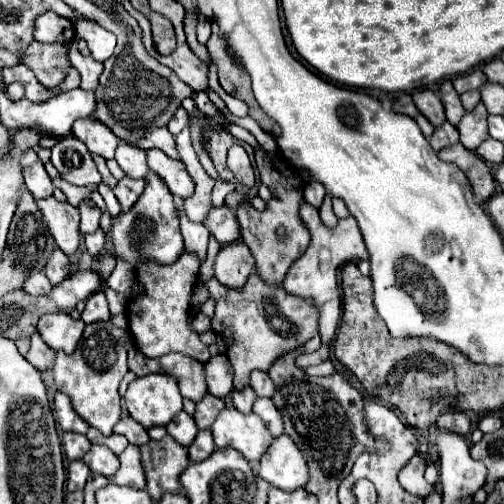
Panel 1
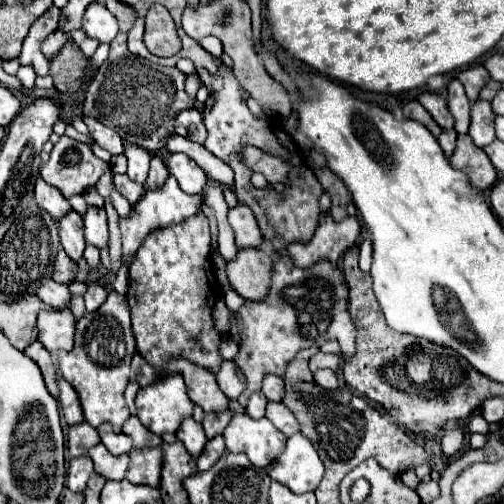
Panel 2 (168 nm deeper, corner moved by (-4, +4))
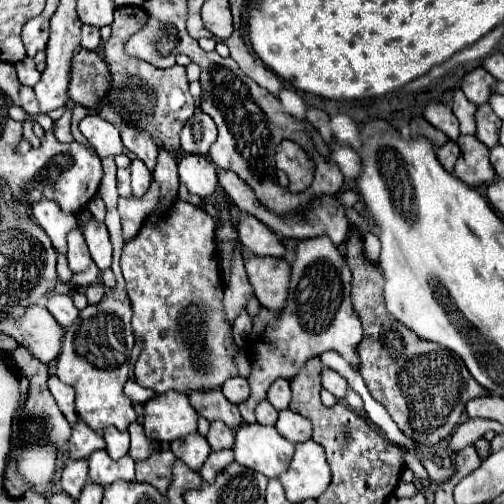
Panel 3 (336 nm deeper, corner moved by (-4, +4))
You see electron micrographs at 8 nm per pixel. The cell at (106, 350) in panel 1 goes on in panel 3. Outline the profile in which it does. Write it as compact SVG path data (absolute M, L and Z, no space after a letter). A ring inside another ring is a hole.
M119 274L117 286L111 288L99 304L81 310L79 318L67 328L63 350L57 358L59 380L75 388L75 410L79 418L95 432L101 432L107 426L115 426L117 430L125 432L127 426L137 420L131 400L125 400L123 392L133 344L135 340L131 332L131 304L125 292L123 276Z

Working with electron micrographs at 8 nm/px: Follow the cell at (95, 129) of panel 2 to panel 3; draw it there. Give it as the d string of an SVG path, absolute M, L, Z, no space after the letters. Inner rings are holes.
M85 116L79 124L79 130L83 132L83 136L87 138L87 142L95 148L95 152L101 158L109 158L109 156L117 156L123 154L123 142L119 136L119 130L105 122L99 116Z

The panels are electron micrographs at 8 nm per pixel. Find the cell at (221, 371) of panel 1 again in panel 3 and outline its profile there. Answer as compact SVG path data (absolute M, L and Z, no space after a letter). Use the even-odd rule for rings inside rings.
M235 376L235 378L225 380L225 384L221 388L223 388L223 394L227 396L227 400L233 402L233 404L245 402L249 398L249 384L241 376Z

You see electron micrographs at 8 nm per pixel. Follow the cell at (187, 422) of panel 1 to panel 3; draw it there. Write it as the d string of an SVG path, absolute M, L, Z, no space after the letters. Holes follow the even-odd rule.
M193 432L191 436L183 436L181 440L171 442L171 450L173 454L183 460L191 470L199 470L205 462L205 458L209 456L211 448L205 436L201 436L199 432Z

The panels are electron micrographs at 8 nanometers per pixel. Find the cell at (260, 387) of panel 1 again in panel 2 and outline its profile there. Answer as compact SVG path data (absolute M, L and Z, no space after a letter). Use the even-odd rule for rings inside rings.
M265 376L265 380L263 380L263 394L271 402L281 402L283 396L285 396L283 378L279 378L279 376Z

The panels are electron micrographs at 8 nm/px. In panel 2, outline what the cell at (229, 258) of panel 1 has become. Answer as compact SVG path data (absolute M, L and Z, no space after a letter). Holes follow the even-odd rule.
M243 248L233 262L227 262L227 278L245 300L265 300L271 288L273 262L275 260L259 248Z

